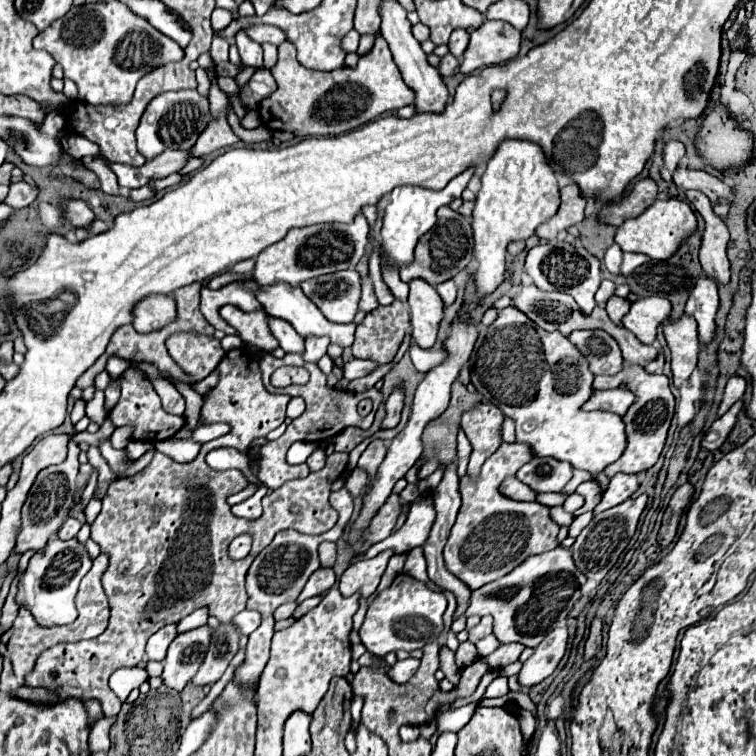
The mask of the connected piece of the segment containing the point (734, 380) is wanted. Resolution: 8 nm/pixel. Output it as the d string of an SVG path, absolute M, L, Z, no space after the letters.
M730 377L730 381L726 383L726 389L724 389L722 403L718 405L716 417L720 417L722 413L726 413L738 399L742 399L744 391L746 391L746 381L742 377Z

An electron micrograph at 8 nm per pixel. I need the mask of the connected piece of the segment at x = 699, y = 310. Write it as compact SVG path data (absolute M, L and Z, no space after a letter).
M700 273L686 301L686 313L698 321L698 333L702 345L706 345L714 335L716 311L718 311L718 285L706 273Z

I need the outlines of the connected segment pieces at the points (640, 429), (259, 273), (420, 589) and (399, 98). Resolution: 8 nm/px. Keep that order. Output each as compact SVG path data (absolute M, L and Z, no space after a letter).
M624 363L620 373L595 376L593 381L595 390L612 389L619 385L626 385L634 393L636 401L630 405L630 409L622 417L622 421L626 425L628 445L626 445L622 457L604 469L606 477L614 477L616 473L630 473L632 475L632 473L648 471L658 461L658 457L662 453L662 447L664 447L666 435L668 435L668 427L670 427L670 419L674 415L674 395L670 391L670 383L668 383L666 375L646 373L644 367L640 367L640 365Z
M362 213L356 215L352 223L320 223L320 225L288 231L288 235L282 241L266 247L256 257L256 267L252 275L260 285L270 285L280 281L290 285L300 285L302 281L320 277L324 273L354 269L364 255L364 247L368 243L368 231L370 227Z
M400 573L392 581L392 585L376 595L370 603L366 619L360 627L360 641L368 653L384 657L390 651L414 651L422 649L428 641L436 639L442 631L442 615L446 611L446 597L444 593L432 591L426 583L416 581L414 577Z
M376 37L374 47L370 49L370 53L362 55L358 65L348 69L348 67L340 67L338 71L332 73L316 73L310 71L306 67L302 67L296 59L297 51L294 51L294 45L286 40L278 46L278 63L270 69L270 73L274 75L278 89L262 101L260 107L260 117L262 123L272 129L272 131L292 131L296 137L308 137L308 135L340 135L346 131L352 131L388 111L396 111L400 107L412 105L414 101L414 91L408 89L408 85L402 81L400 71L396 67L396 63L392 61L392 53L386 47L382 37Z

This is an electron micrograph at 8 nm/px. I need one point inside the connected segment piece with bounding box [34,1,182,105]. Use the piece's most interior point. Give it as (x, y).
(105, 49)

